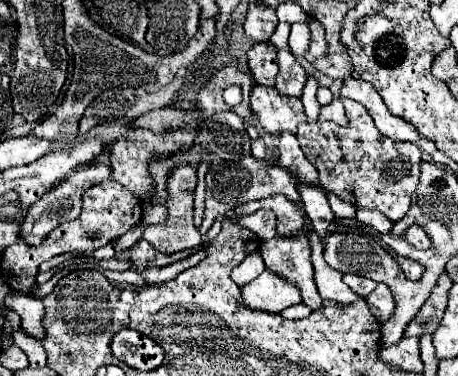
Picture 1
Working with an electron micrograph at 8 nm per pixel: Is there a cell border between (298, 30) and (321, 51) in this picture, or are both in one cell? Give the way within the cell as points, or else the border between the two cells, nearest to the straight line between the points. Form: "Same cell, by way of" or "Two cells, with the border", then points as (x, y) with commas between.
Two cells, with the border (304, 57), (306, 55), (306, 52), (309, 50), (311, 44), (311, 30), (310, 28), (308, 28), (308, 22)

